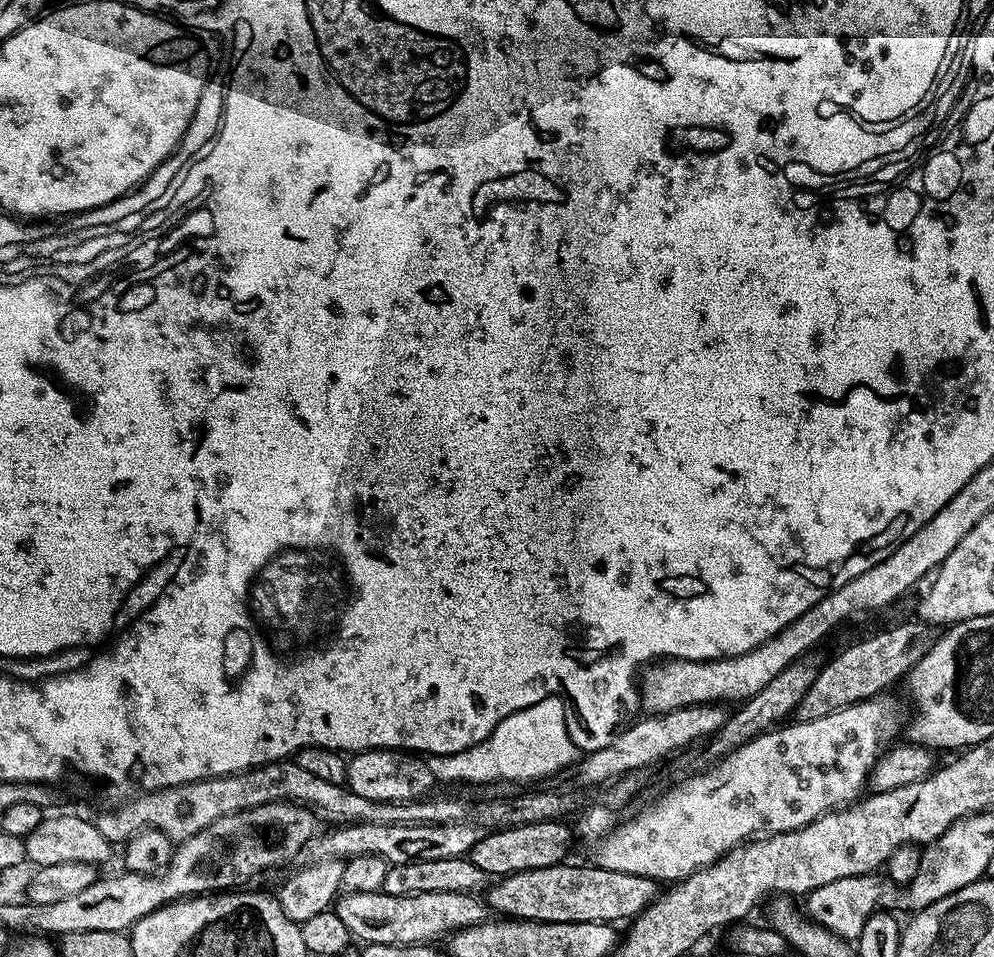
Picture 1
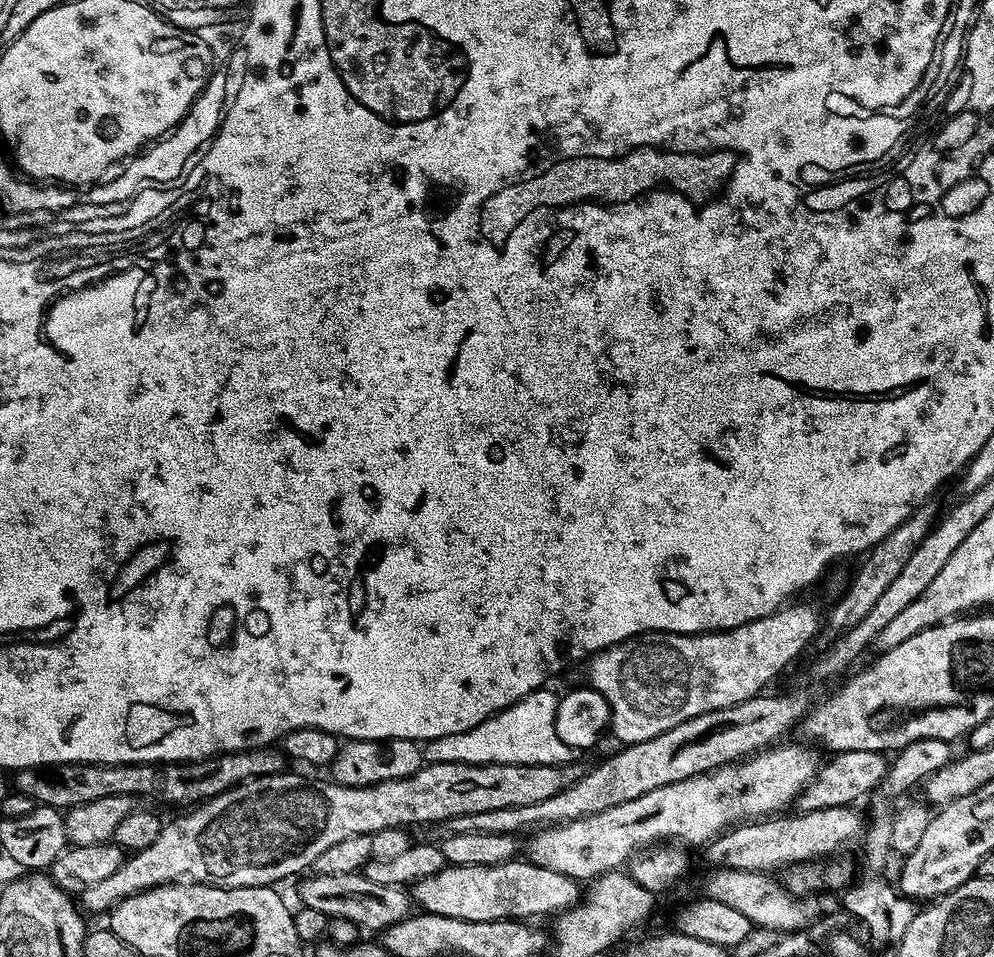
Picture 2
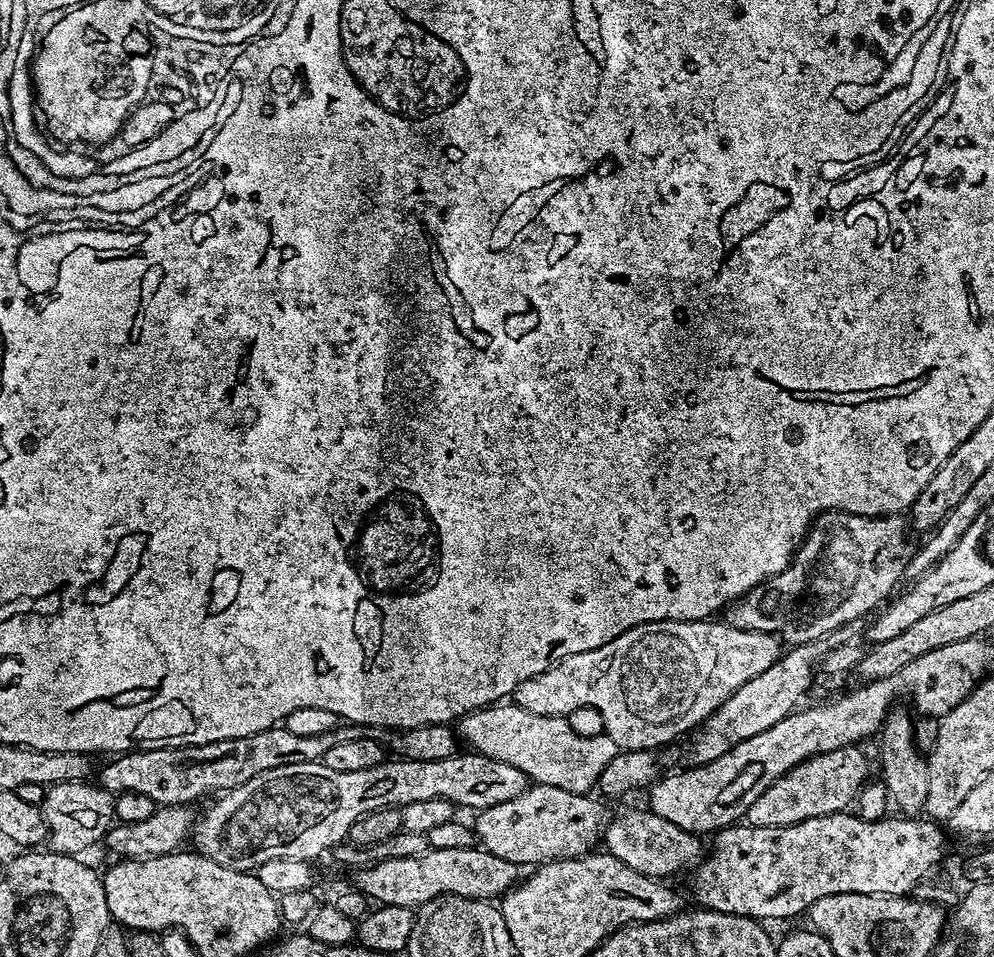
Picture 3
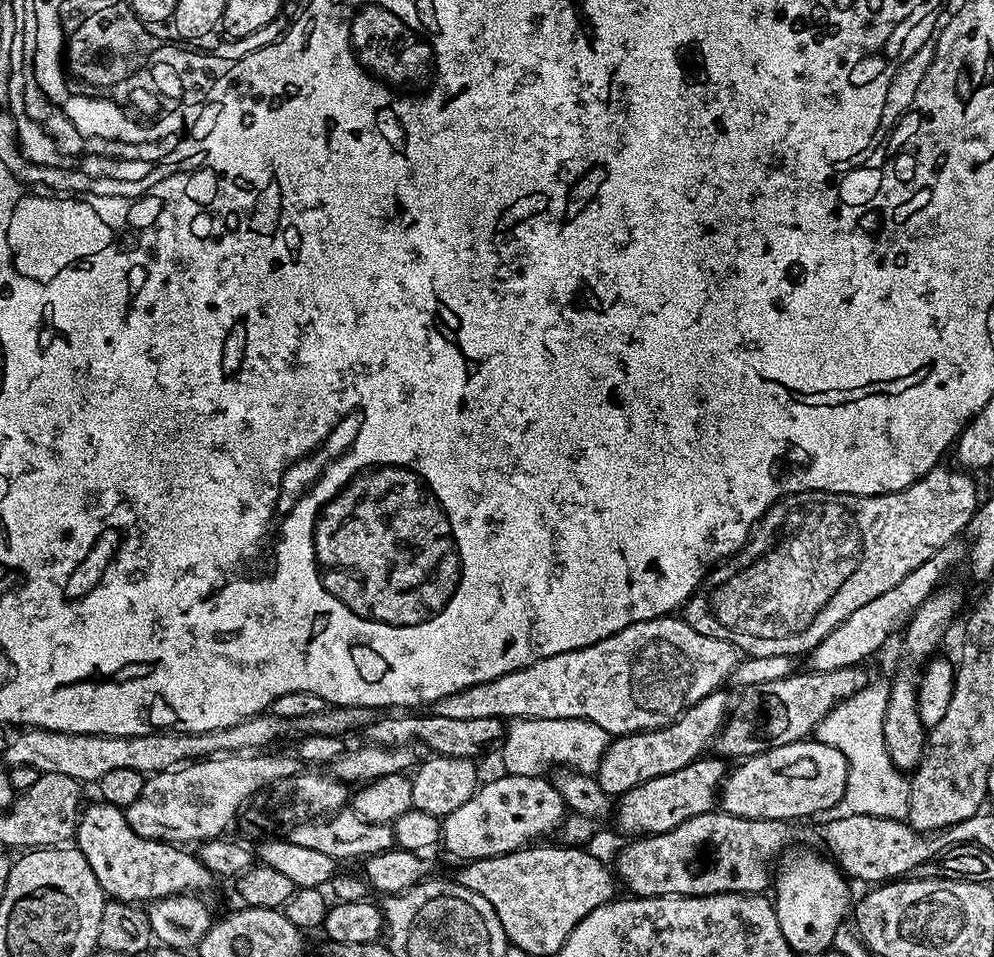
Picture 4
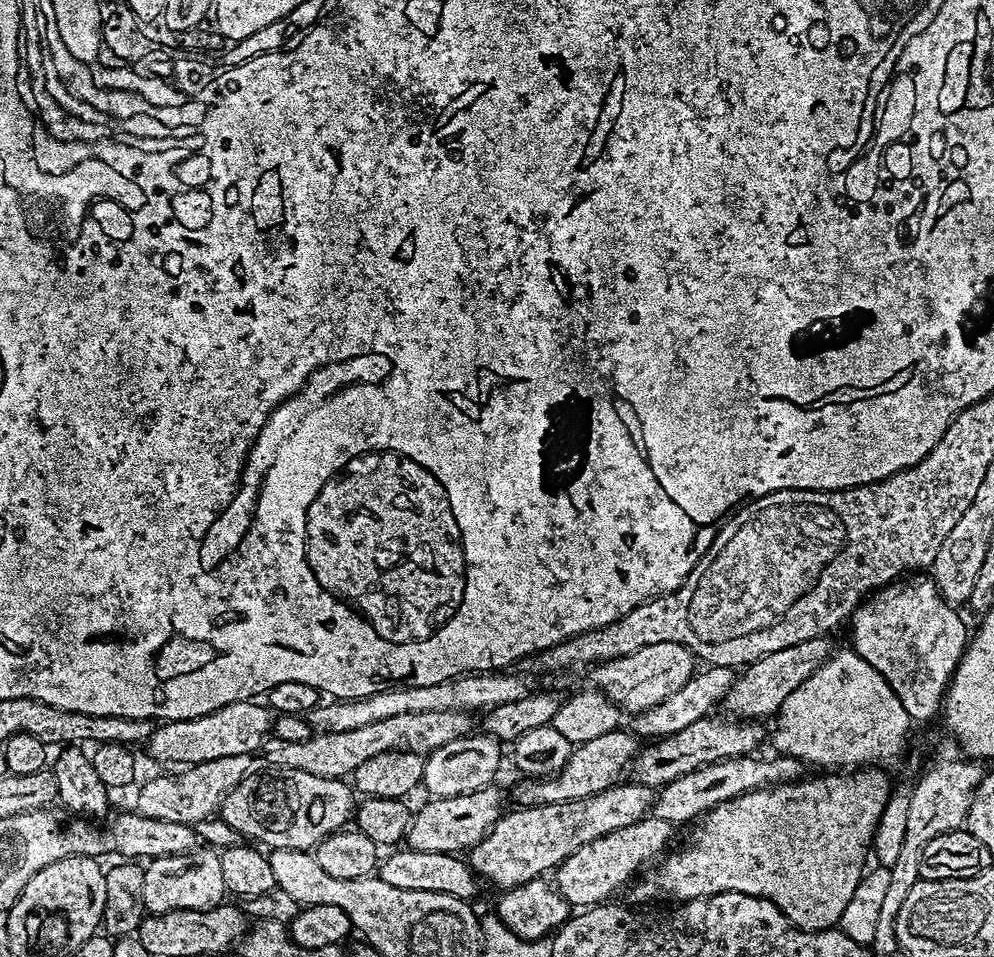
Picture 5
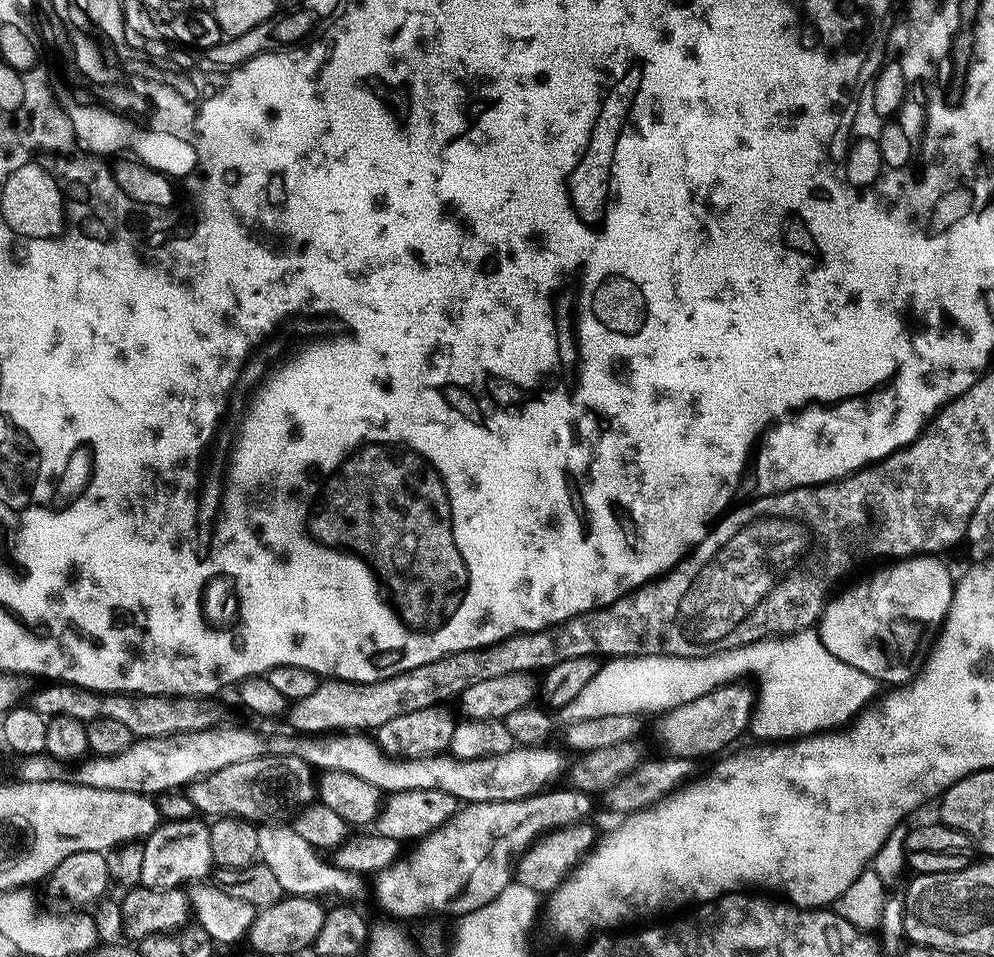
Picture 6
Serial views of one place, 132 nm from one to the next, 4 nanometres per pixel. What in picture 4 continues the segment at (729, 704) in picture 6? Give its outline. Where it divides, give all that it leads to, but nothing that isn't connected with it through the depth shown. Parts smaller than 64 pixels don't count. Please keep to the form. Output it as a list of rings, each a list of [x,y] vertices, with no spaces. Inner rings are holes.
[[[943,555],[931,556],[918,570],[910,570],[898,586],[890,586],[886,594],[878,594],[871,602],[866,602],[866,606],[858,606],[854,614],[843,620],[841,624],[826,638],[821,641],[816,648],[807,653],[806,660],[809,660],[811,671],[829,672],[830,670],[842,670],[843,668],[854,668],[863,665],[864,660],[868,660],[884,643],[888,640],[888,635],[897,628],[903,629],[911,620],[912,616],[930,598],[937,588],[941,587],[944,576]]]

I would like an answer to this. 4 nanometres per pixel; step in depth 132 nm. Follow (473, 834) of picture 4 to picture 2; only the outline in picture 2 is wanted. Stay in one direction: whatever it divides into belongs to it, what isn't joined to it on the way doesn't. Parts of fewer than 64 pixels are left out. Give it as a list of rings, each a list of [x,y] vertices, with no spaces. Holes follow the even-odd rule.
[[[788,742],[777,743],[767,750],[761,750],[735,764],[725,764],[723,768],[716,768],[712,772],[704,772],[700,776],[686,778],[670,786],[658,786],[658,790],[650,790],[650,794],[634,798],[634,802],[622,802],[622,806],[610,806],[610,810],[583,816],[580,820],[570,820],[552,828],[539,829],[528,844],[527,859],[543,868],[558,870],[560,874],[588,882],[606,872],[623,869],[637,853],[649,846],[656,846],[661,842],[704,846],[721,832],[741,822],[775,817],[791,809],[788,807],[791,804],[793,807],[799,801],[800,791],[812,780],[818,767],[818,759],[816,760],[810,749],[803,748],[800,744],[784,743]]]

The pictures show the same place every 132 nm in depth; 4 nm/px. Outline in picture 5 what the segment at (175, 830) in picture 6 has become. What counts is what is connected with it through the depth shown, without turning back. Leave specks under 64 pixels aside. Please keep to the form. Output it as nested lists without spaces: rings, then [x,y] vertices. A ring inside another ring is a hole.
[[[193,846],[187,852],[153,856],[144,868],[142,896],[144,907],[151,915],[178,908],[212,911],[223,903],[227,890],[222,878],[220,852],[211,846]]]

